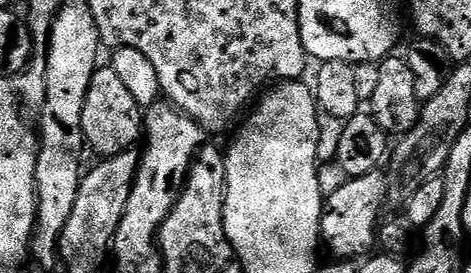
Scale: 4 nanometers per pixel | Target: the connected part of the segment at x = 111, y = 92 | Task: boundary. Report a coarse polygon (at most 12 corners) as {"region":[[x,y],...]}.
{"region":[[110,64],[81,112],[83,141],[103,158],[140,141],[144,107]]}

